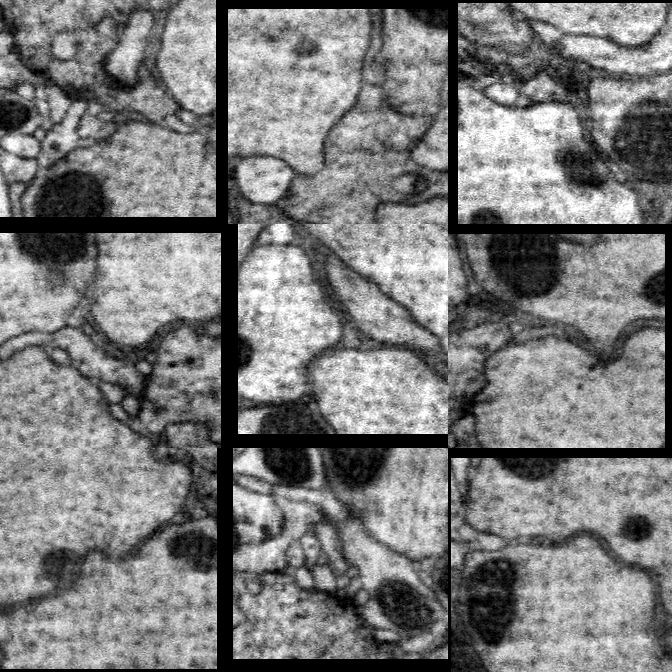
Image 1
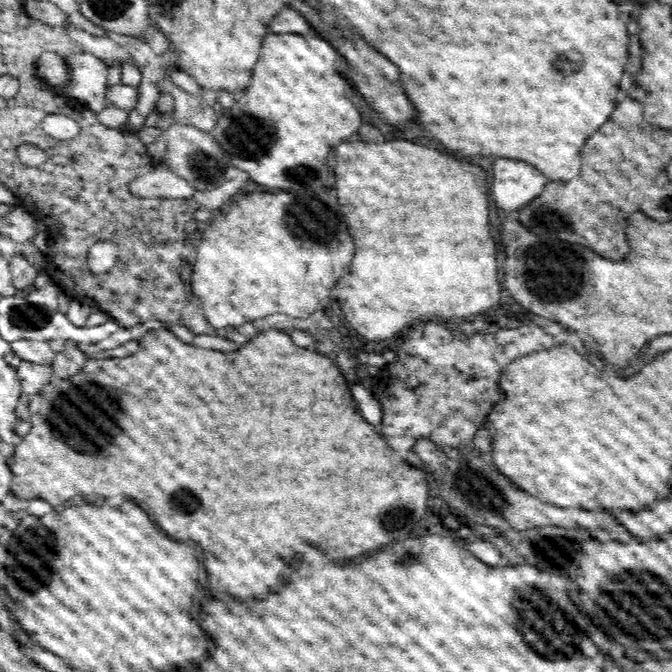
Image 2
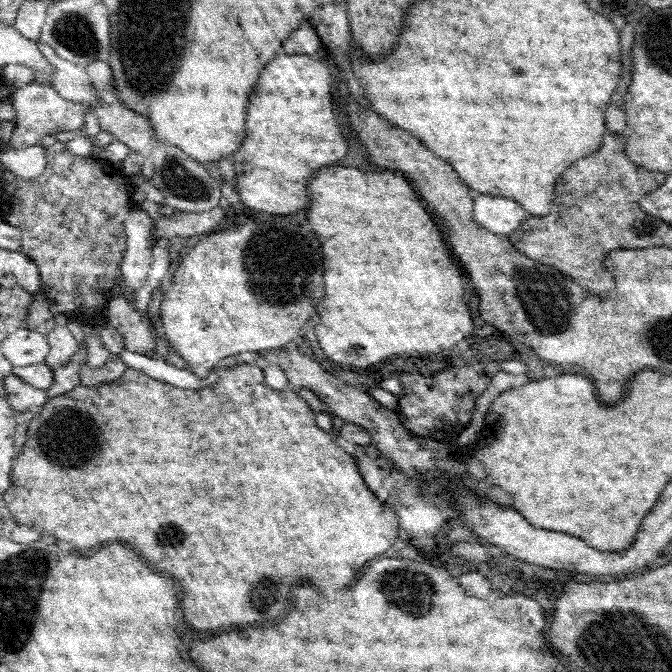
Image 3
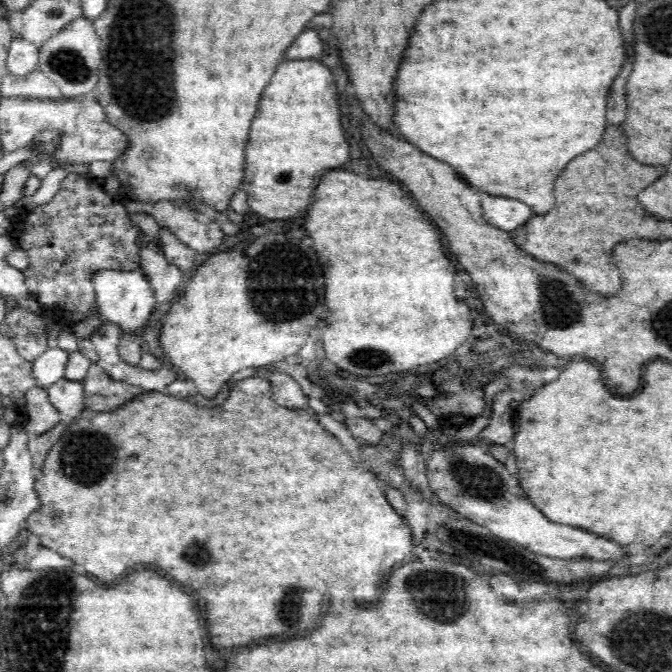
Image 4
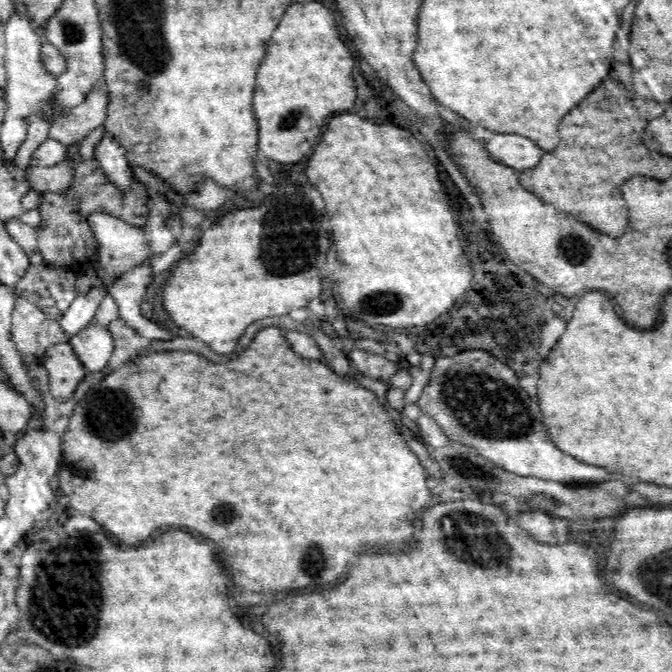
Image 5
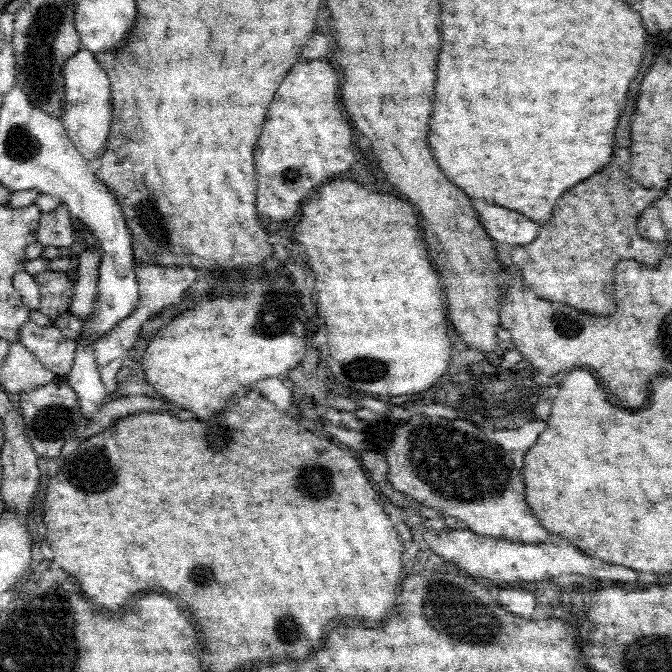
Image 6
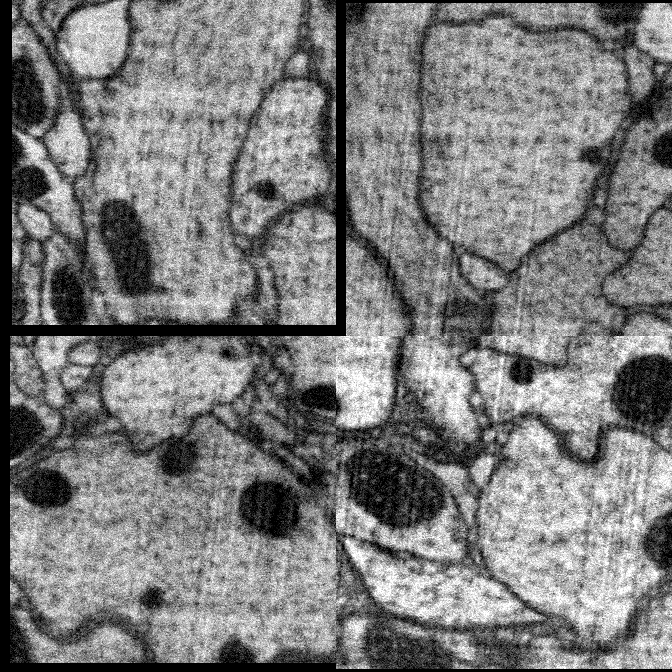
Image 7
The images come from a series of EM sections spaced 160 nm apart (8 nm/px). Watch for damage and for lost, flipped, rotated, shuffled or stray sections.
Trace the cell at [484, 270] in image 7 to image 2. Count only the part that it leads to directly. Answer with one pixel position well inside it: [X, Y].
[516, 183]

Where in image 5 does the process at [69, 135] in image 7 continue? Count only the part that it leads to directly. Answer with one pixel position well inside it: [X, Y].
[75, 28]

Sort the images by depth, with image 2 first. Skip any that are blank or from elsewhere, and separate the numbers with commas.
2, 1, 3, 4, 5, 6, 7

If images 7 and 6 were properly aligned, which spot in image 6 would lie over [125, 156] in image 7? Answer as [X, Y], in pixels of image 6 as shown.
[150, 147]

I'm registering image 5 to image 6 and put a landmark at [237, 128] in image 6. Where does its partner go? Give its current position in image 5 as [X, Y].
[240, 73]

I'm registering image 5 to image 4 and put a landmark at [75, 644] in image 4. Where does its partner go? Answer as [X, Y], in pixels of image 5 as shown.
[102, 596]

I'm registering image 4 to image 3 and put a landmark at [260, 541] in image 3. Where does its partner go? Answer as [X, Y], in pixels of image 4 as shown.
[281, 546]

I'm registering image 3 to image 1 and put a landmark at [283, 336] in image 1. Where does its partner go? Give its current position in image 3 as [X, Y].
[285, 144]

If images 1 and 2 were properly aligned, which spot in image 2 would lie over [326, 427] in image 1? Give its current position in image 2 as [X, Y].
[339, 223]

